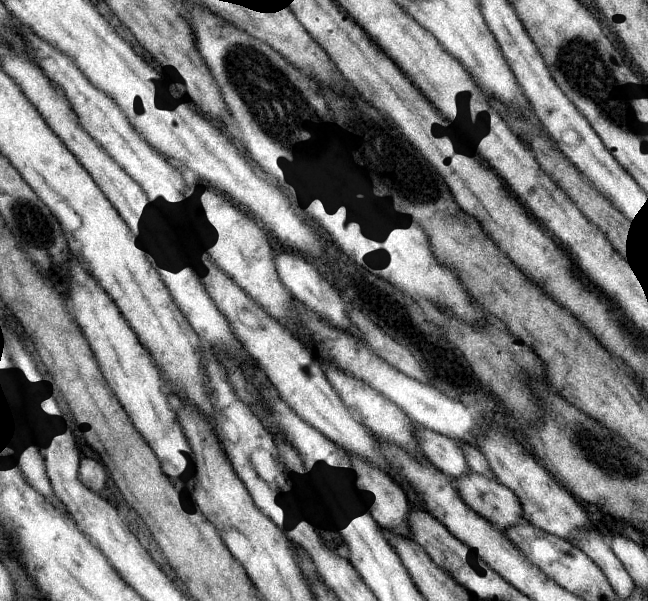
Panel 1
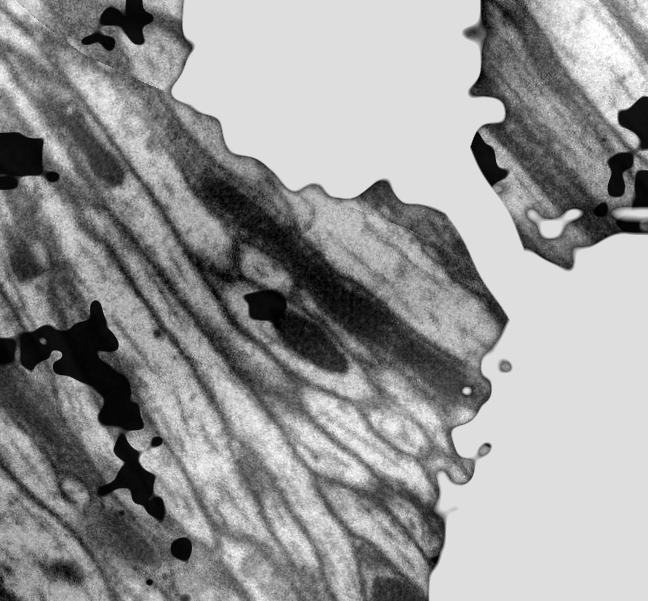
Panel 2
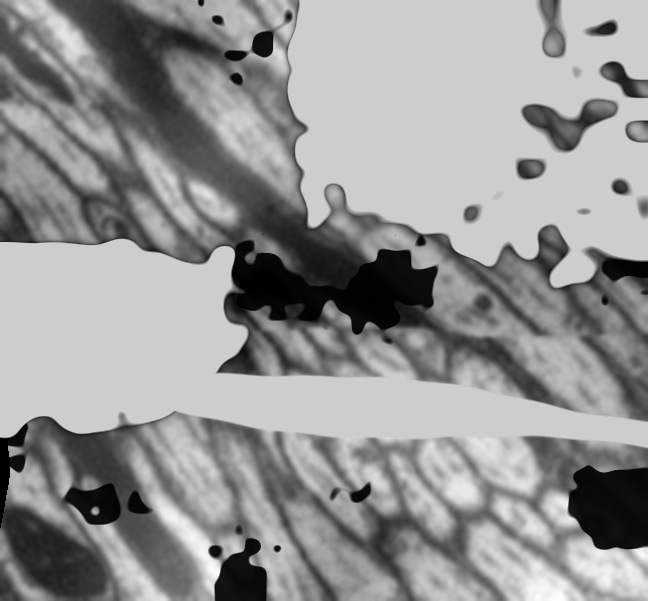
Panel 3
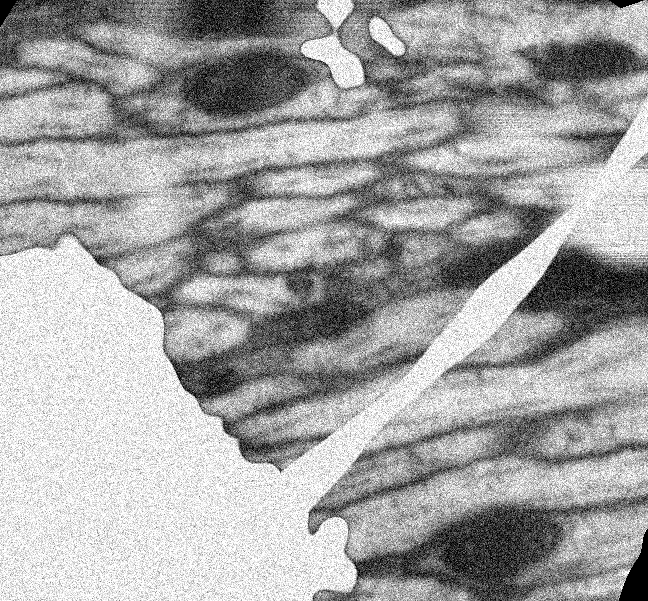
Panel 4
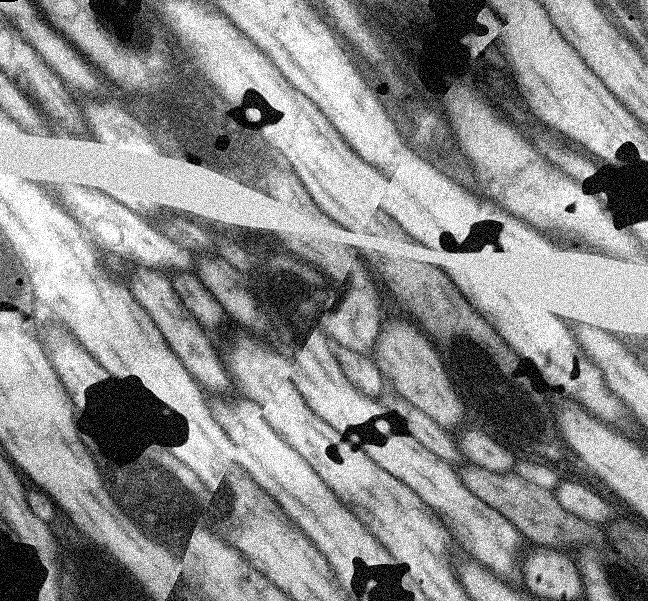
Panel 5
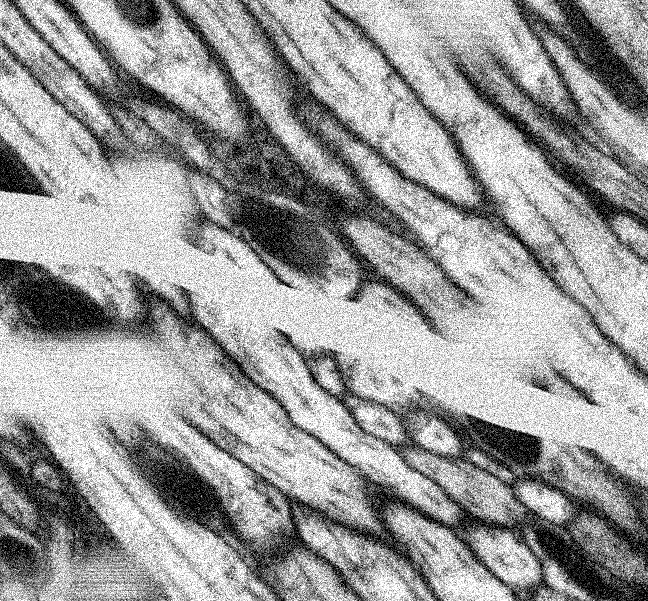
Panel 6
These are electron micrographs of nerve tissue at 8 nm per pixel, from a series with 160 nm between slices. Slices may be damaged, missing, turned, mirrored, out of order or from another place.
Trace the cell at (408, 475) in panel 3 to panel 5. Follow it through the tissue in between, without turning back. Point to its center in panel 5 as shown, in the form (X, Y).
(361, 372)

